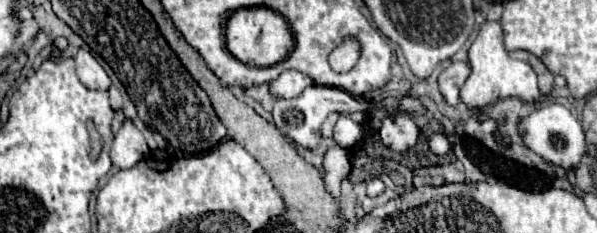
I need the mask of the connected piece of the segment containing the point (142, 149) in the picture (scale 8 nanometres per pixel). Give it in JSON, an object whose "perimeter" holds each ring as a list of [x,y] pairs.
{"perimeter":[[[125,120],[123,128],[115,134],[111,146],[111,162],[121,170],[133,168],[137,162],[149,158],[151,150],[143,138],[143,134],[135,128],[131,120]]]}

